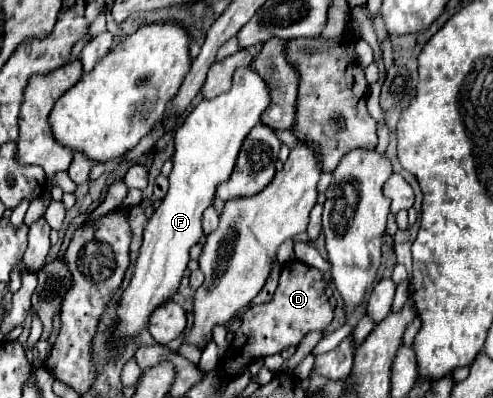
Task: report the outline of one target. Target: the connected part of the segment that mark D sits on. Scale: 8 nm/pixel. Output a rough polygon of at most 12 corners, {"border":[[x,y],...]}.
{"border":[[317,268],[281,270],[273,300],[241,314],[221,358],[233,380],[333,320]]}

